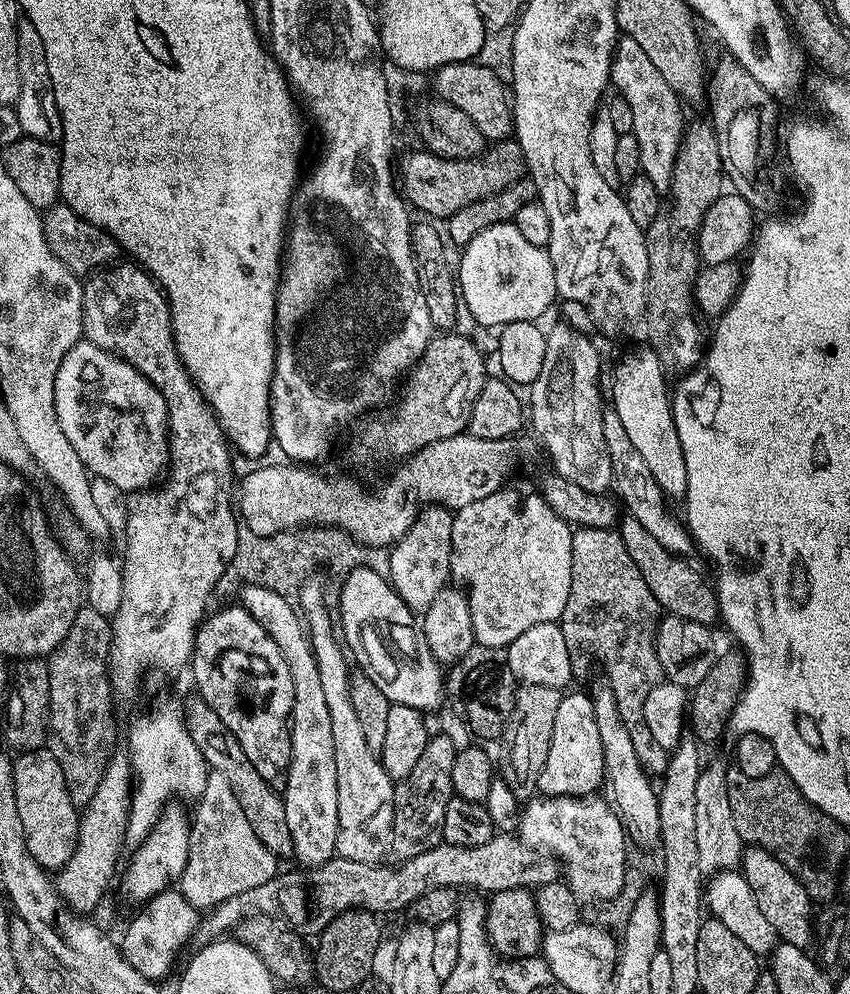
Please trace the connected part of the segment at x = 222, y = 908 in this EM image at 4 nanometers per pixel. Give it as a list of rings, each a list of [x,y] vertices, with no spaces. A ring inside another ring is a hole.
[[[496,834],[490,842],[482,846],[467,848],[466,846],[454,846],[441,842],[430,850],[418,854],[414,858],[400,862],[397,868],[384,868],[366,862],[350,862],[350,858],[342,858],[335,855],[324,865],[298,872],[281,871],[270,882],[262,882],[262,886],[254,886],[254,890],[242,890],[242,894],[234,894],[226,898],[215,908],[209,908],[203,913],[201,922],[192,935],[192,944],[208,944],[212,946],[217,943],[218,938],[231,933],[241,924],[247,916],[264,914],[270,918],[278,918],[286,927],[292,928],[299,936],[305,938],[319,937],[321,930],[330,926],[338,914],[342,914],[351,908],[365,908],[368,912],[383,914],[383,912],[400,912],[408,908],[412,903],[423,901],[424,896],[435,888],[455,888],[457,890],[468,888],[477,890],[482,894],[501,892],[502,890],[514,890],[515,888],[535,889],[542,884],[551,884],[557,879],[555,859],[538,852],[520,840],[516,834]]]

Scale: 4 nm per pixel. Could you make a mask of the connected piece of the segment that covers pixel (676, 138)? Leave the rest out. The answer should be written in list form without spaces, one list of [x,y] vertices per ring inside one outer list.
[[[621,35],[612,52],[612,74],[610,84],[617,88],[619,95],[630,106],[634,113],[634,126],[630,135],[638,138],[638,154],[640,155],[640,171],[661,194],[667,193],[672,177],[672,167],[676,161],[676,152],[684,137],[686,119],[682,101],[674,90],[670,90],[670,82],[658,74],[654,62],[634,42],[634,38]]]

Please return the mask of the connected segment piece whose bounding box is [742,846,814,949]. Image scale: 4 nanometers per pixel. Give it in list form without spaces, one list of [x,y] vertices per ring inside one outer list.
[[[755,846],[745,847],[742,871],[746,882],[750,882],[750,890],[754,890],[754,902],[758,902],[758,910],[762,910],[770,926],[774,926],[777,937],[783,943],[807,949],[814,940],[814,901],[798,878],[794,878],[794,874],[782,866],[777,856]]]

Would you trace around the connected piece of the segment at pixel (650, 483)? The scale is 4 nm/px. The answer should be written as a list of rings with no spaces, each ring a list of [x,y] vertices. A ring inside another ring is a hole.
[[[605,409],[603,414],[603,434],[605,435],[607,450],[610,453],[613,487],[618,492],[617,497],[619,501],[625,504],[625,511],[638,522],[662,546],[666,547],[666,550],[670,550],[671,553],[676,555],[689,555],[689,551],[693,551],[694,541],[691,536],[691,532],[687,525],[668,508],[670,502],[658,486],[657,479],[654,478],[650,471],[650,466],[643,461],[642,454],[635,449],[635,445],[632,445],[630,437],[627,435],[627,431],[623,428],[623,423],[619,421],[618,414],[615,409]]]

